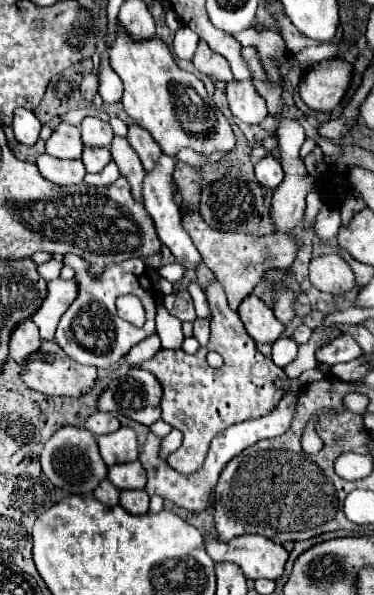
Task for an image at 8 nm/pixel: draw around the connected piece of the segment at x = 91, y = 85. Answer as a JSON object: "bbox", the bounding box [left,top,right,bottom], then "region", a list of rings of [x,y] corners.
{"bbox":[80,73,98,103],"region":[[[94,73],[86,75],[82,85],[80,85],[80,93],[82,93],[82,99],[86,99],[88,103],[92,103],[92,97],[96,95],[96,89],[98,89],[98,77]]]}

